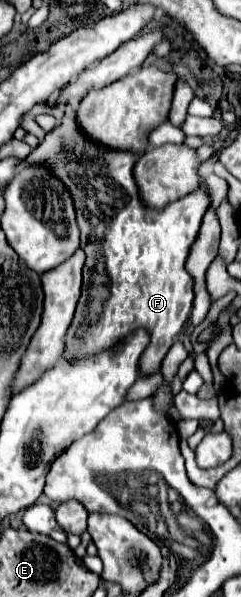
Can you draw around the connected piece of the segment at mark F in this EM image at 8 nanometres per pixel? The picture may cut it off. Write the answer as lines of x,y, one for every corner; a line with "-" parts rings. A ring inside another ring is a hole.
70,106
64,112
62,122
46,132
44,140
22,160
24,166
40,166
50,170
70,192
74,208
76,208
76,222
80,226
80,248
86,254
84,262
84,284
82,296
68,330
66,350
72,354
88,354
88,350
104,350
104,346
112,346
118,342
128,330
148,326
152,334
152,344
144,350
144,358
140,358
140,370
144,374
152,374
160,368
160,360
166,356
170,346
174,344
178,332
186,324
192,300
194,300
194,278
186,270
186,258
190,248
198,236
200,222
204,212
210,206
210,194
206,186
186,194
178,202
166,204
162,210
150,208
142,202
138,184
134,180
134,166
140,154
130,150
114,150
108,146
98,144
92,140
78,124
76,110

